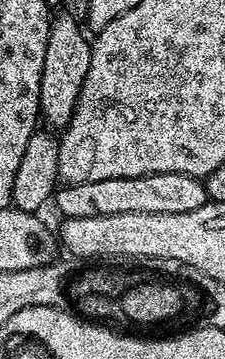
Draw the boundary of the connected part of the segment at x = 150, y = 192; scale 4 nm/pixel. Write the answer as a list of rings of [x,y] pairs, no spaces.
[[[157,173],[156,175],[140,175],[128,179],[99,179],[96,183],[63,184],[54,190],[52,205],[62,212],[63,218],[92,219],[96,215],[184,215],[184,211],[196,211],[196,207],[204,207],[208,203],[206,186],[192,175],[179,173]]]

